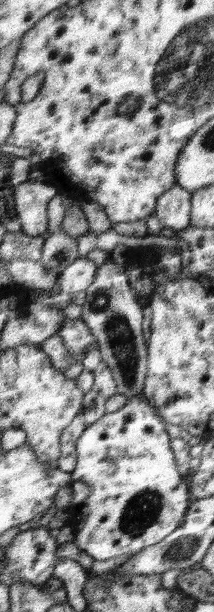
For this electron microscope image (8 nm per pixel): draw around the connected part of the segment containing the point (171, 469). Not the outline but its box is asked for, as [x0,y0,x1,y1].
[69,397,189,561]

